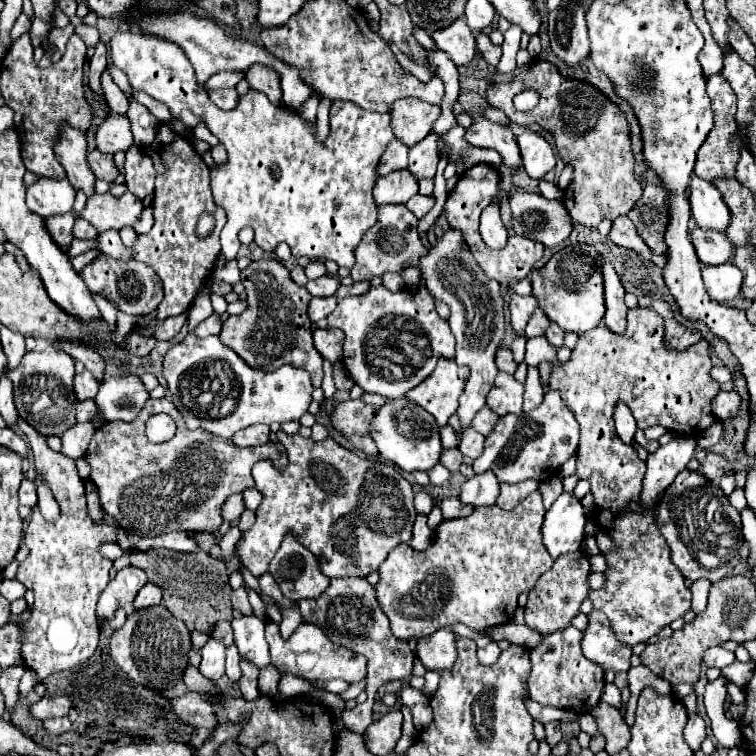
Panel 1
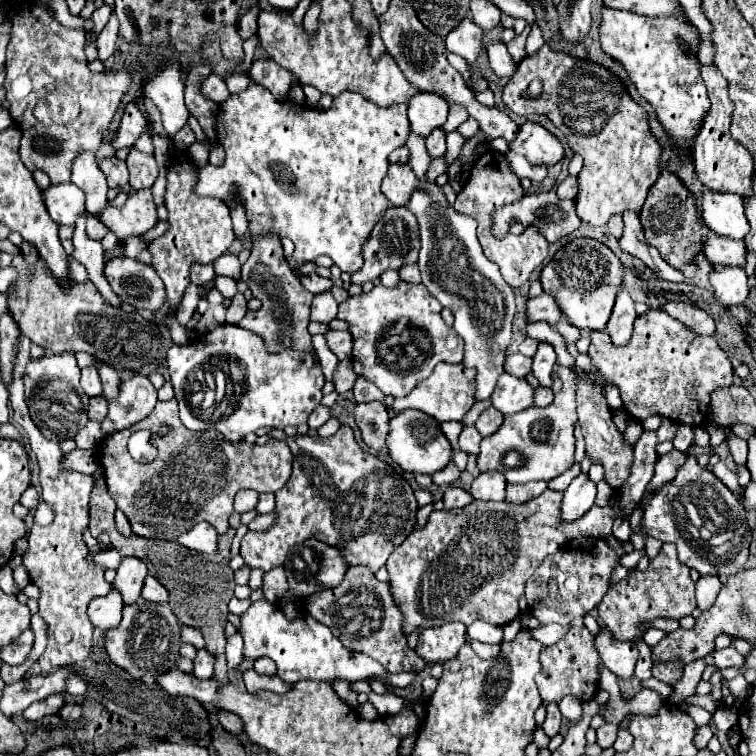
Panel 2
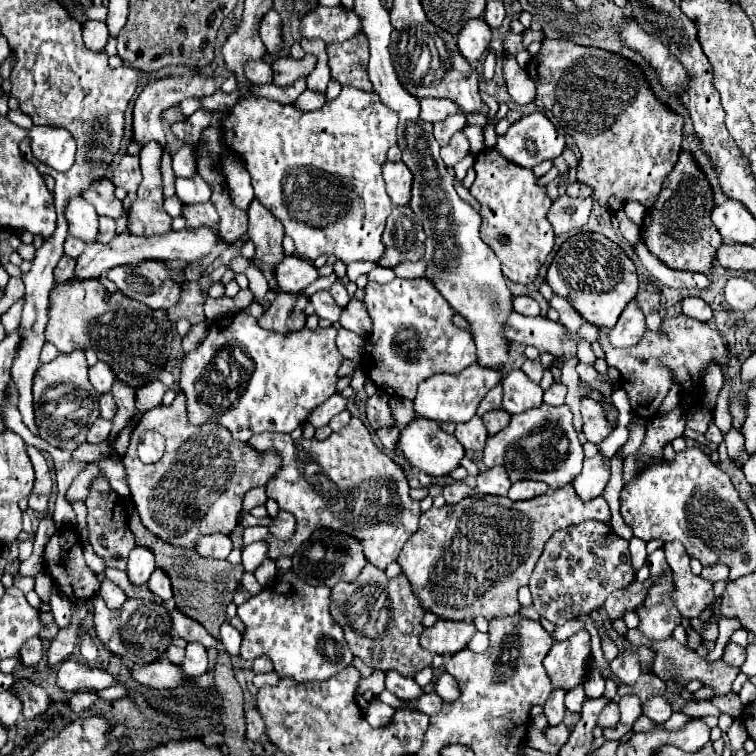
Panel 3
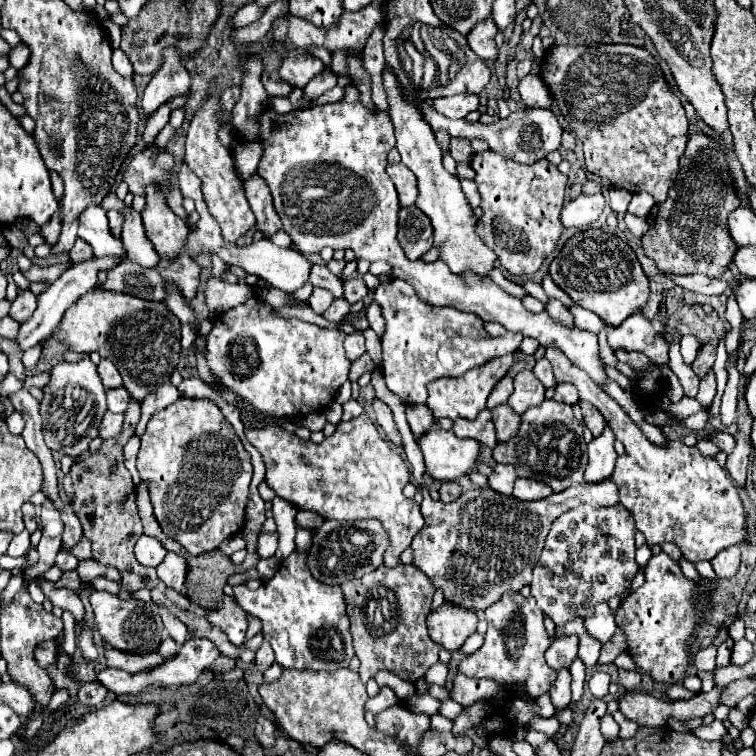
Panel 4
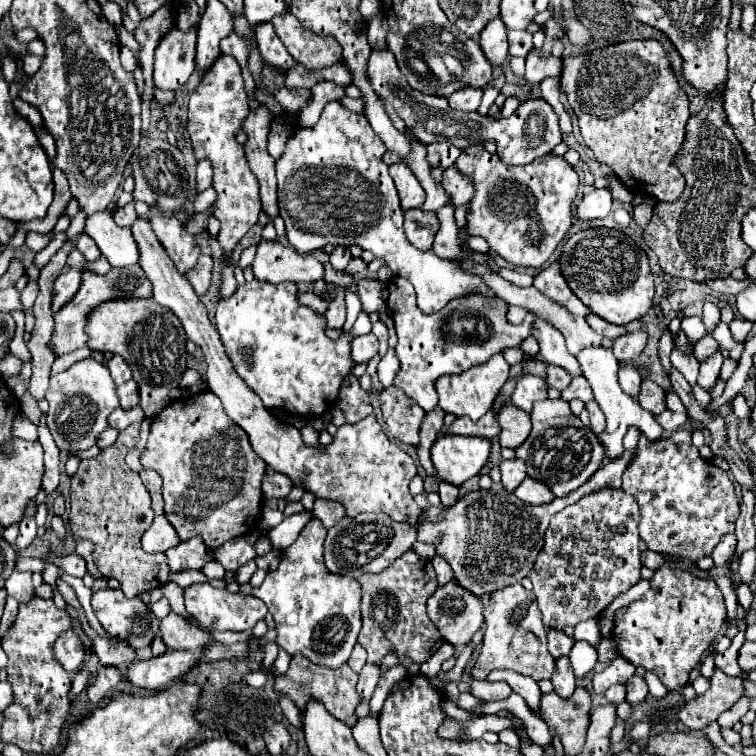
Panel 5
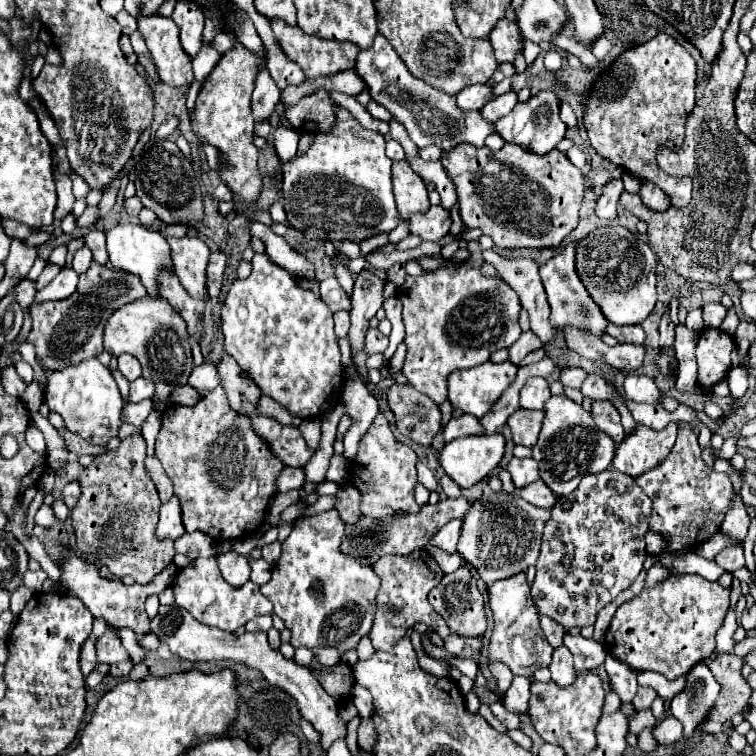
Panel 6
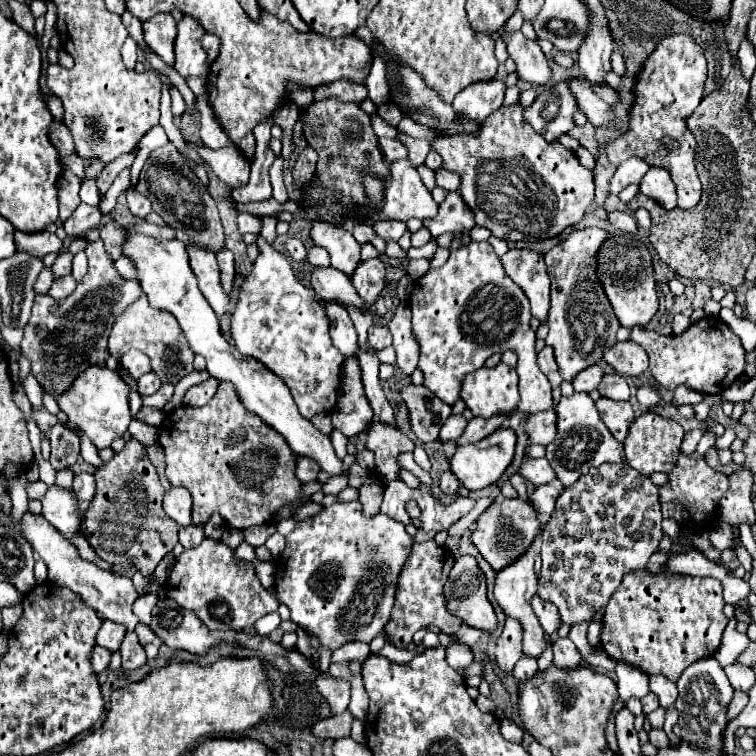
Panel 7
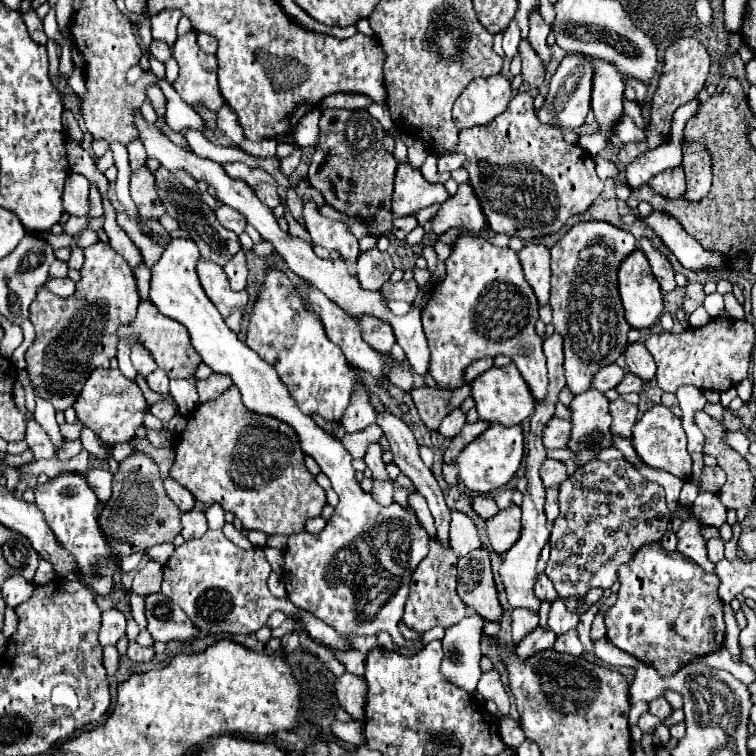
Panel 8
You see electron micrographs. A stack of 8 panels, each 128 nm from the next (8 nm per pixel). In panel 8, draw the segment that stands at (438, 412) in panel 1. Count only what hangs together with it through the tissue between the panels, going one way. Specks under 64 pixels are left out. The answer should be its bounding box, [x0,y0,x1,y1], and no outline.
[470,364,534,426]

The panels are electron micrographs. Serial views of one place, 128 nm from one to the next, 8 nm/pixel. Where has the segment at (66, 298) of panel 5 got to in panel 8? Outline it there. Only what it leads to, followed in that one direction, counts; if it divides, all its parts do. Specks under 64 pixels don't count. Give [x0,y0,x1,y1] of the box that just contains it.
[46,278,74,298]

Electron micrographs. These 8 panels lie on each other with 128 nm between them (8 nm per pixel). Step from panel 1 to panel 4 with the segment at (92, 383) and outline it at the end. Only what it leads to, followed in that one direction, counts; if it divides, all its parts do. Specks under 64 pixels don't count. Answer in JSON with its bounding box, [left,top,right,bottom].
[96,360,122,388]

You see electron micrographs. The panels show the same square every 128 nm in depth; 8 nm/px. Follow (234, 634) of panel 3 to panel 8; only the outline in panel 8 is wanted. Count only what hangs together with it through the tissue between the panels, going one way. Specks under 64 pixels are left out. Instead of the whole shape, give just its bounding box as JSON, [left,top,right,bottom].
[162,530,354,650]

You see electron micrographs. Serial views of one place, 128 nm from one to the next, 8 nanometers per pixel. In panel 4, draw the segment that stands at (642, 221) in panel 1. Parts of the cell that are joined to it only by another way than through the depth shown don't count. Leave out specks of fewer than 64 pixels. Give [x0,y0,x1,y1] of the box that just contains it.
[642,132,740,276]

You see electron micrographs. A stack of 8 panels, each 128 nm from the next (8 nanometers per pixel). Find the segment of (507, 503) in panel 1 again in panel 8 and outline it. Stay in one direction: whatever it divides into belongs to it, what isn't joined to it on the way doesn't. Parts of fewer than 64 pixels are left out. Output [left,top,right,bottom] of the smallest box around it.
[544,488,558,522]

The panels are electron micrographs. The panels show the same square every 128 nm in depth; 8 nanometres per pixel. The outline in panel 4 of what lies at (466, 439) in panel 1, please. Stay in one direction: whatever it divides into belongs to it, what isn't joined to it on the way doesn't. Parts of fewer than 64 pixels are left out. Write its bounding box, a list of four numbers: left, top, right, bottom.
[454,410,496,448]

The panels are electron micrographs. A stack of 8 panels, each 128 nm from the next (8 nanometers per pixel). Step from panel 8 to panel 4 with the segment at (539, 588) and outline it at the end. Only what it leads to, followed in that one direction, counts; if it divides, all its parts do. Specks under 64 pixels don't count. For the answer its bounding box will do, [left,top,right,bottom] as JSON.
[546,636,578,672]

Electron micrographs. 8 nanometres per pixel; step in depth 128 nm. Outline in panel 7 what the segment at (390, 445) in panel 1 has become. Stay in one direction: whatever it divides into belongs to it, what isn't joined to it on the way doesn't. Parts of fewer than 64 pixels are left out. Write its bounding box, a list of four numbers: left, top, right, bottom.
[450,428,516,490]

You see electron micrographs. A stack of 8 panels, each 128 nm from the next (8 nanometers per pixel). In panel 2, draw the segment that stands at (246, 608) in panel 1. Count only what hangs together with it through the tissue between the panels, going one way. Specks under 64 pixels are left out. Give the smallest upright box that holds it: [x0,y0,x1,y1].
[242,600,386,684]

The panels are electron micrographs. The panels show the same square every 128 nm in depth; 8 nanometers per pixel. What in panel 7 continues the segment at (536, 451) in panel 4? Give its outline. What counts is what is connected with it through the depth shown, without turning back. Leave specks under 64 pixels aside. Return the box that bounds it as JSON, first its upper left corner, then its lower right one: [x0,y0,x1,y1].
[546,392,624,488]

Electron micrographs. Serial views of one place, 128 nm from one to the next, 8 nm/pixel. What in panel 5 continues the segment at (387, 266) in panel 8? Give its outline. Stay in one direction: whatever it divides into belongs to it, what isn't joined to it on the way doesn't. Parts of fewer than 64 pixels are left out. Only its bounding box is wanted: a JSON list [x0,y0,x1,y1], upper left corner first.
[358,280,386,312]

